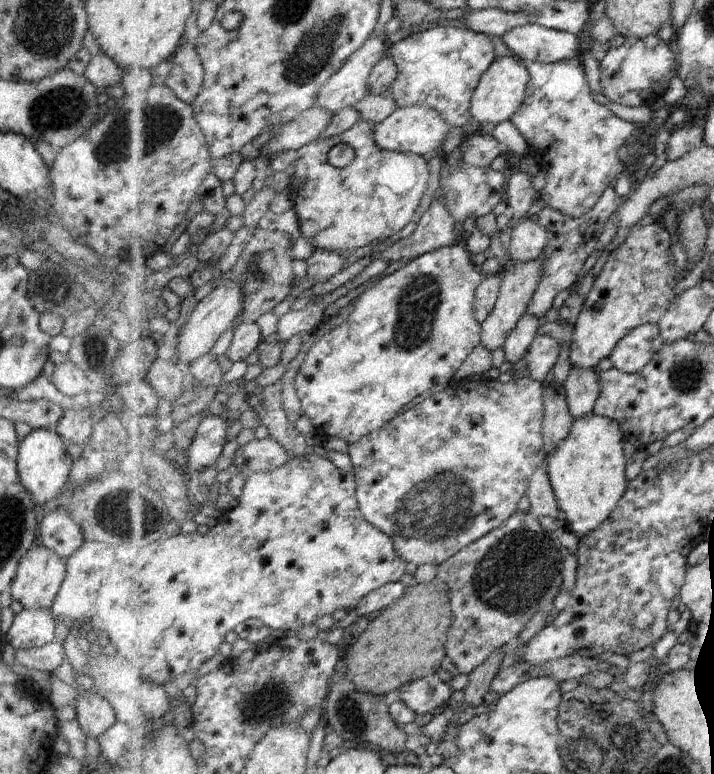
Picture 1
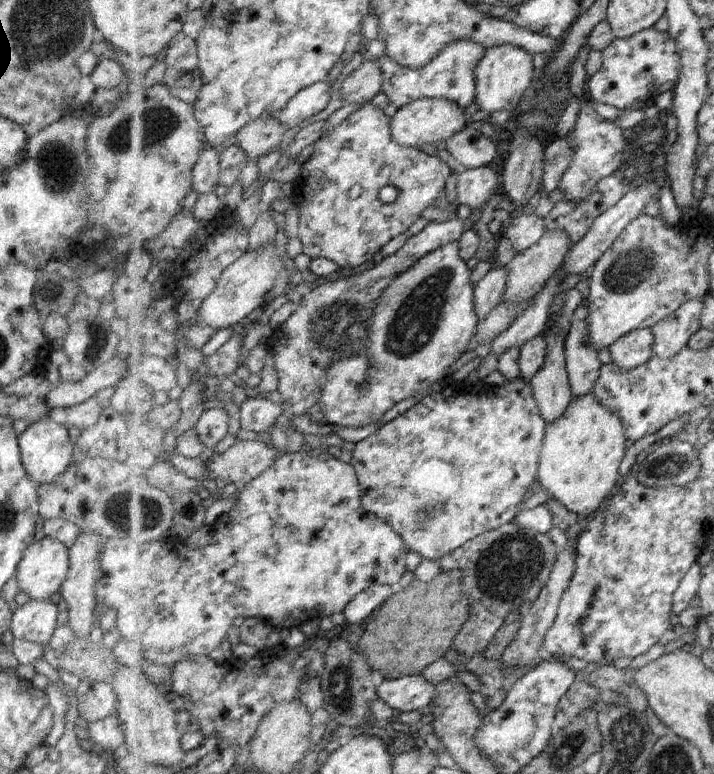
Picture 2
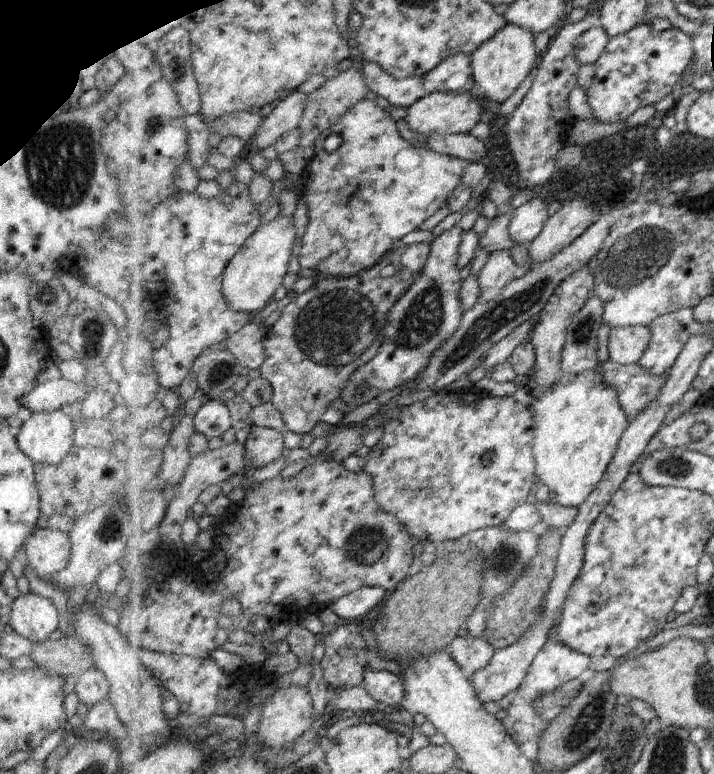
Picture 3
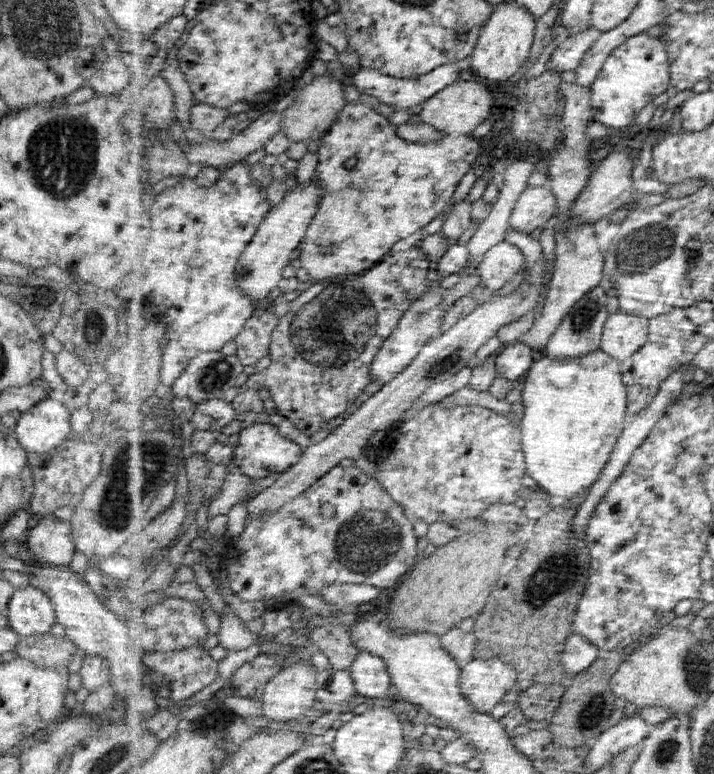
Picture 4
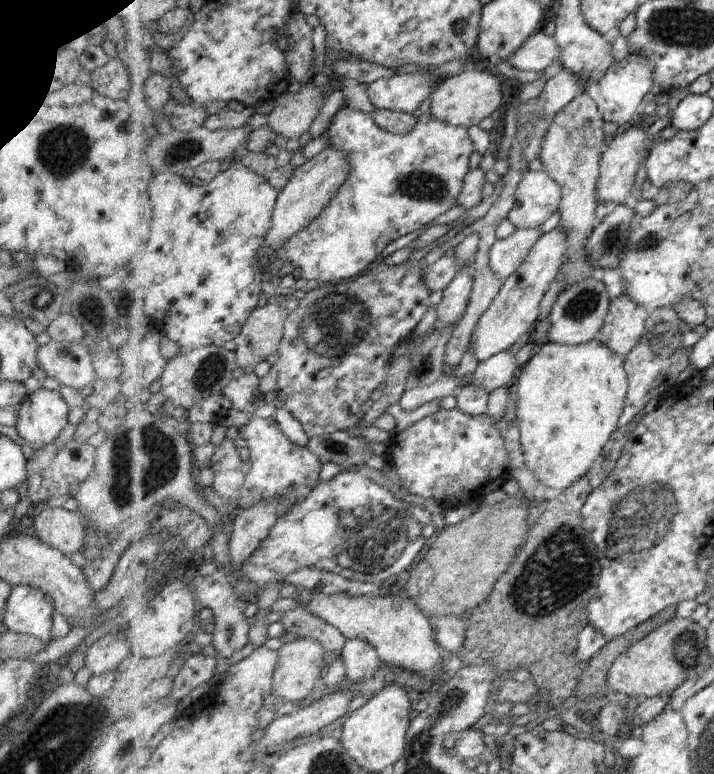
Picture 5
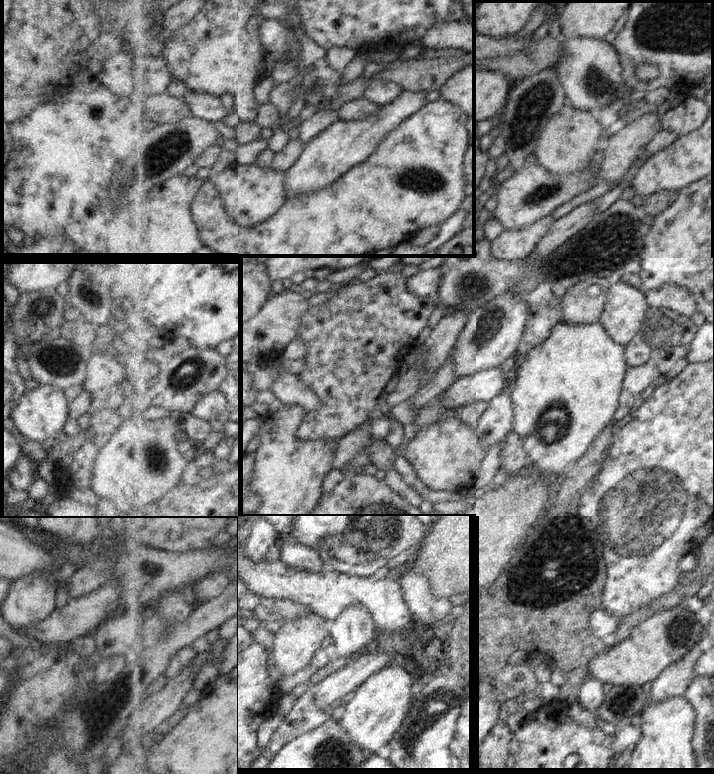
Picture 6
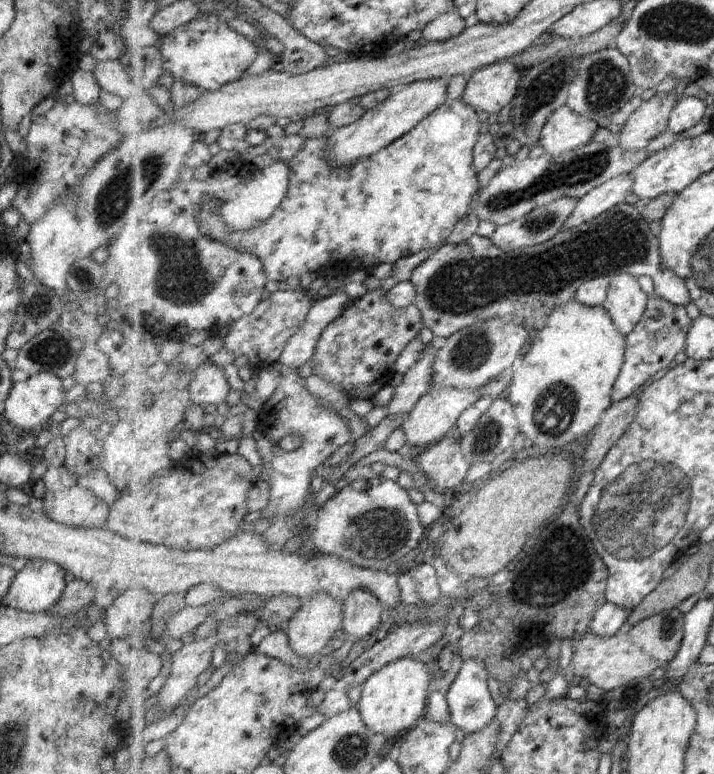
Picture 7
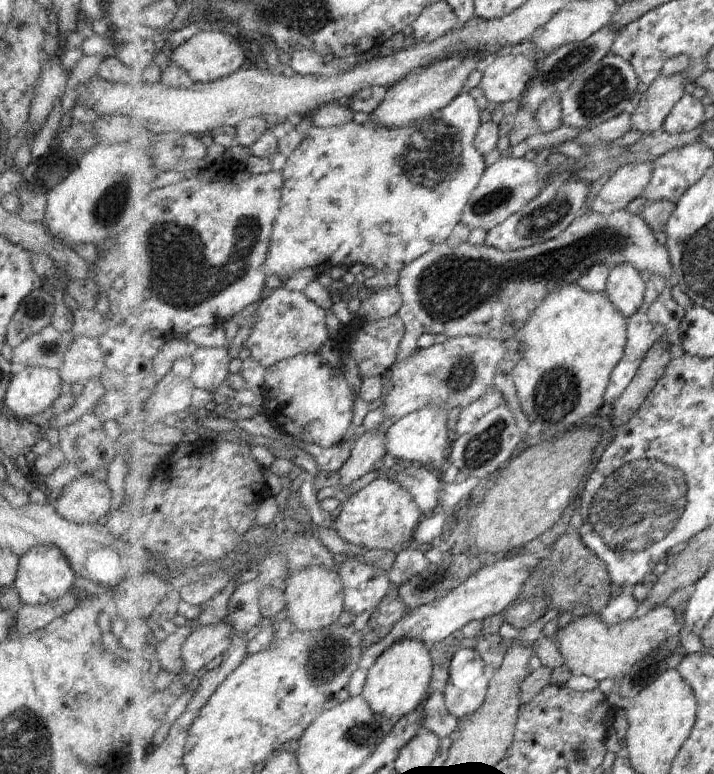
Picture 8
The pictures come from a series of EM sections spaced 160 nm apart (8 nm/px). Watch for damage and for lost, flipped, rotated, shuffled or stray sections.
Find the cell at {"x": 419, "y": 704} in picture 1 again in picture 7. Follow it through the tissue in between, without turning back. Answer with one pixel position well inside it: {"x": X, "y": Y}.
{"x": 363, "y": 612}

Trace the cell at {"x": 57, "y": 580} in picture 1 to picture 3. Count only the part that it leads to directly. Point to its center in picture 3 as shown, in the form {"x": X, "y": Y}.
{"x": 47, "y": 552}

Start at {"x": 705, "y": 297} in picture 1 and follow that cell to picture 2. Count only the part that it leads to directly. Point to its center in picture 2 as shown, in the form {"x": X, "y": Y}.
{"x": 672, "y": 335}

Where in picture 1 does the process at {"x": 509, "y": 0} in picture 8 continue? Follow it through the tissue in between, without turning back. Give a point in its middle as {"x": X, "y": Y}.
{"x": 502, "y": 91}

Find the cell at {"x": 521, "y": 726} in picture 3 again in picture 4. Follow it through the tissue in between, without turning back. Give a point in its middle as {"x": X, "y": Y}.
{"x": 580, "y": 654}

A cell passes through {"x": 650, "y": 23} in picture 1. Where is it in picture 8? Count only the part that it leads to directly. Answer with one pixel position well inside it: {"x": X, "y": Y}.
{"x": 578, "y": 20}

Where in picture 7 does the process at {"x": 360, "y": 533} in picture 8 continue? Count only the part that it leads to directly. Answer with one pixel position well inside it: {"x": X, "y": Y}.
{"x": 371, "y": 523}

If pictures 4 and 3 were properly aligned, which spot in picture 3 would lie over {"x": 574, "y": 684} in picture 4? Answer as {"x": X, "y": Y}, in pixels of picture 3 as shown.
{"x": 574, "y": 684}

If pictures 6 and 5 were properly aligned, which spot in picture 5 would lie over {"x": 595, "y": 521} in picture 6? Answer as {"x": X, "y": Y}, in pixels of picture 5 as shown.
{"x": 593, "y": 528}

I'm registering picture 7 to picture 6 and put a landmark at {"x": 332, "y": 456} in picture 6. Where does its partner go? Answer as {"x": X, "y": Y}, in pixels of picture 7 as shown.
{"x": 327, "y": 458}

